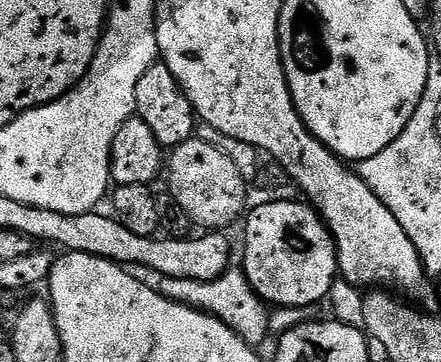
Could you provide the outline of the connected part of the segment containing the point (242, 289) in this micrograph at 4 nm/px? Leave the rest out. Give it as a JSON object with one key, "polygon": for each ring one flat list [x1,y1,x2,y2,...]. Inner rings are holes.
{"polygon":[[232,264,219,278,208,282,201,280,181,280,170,278,164,274,154,275,149,285,154,290,171,298,175,302,184,302,187,306,193,306,196,310,202,310,205,314,211,314,217,320,221,320,237,336,252,344,260,344,267,338,267,310,268,303,259,297,259,293,251,287,247,279,247,273,238,265]]}

